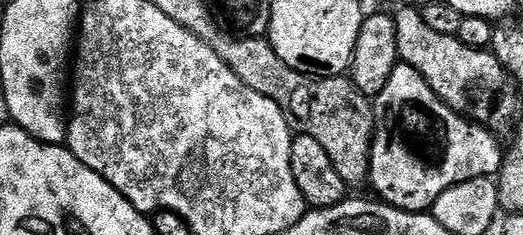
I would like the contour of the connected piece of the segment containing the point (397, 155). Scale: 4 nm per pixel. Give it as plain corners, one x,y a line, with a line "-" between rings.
398,64
393,78
379,95
379,101
386,105
389,137
378,136
374,140
368,178
372,184
369,193
374,200
411,213
432,214
440,210
443,199
451,191
472,185
474,179
461,177
469,169
469,149
461,141
453,145
453,129
445,137
445,129
433,129
429,125
429,111
435,108
439,98
434,93
425,93
427,84
409,73
409,65

